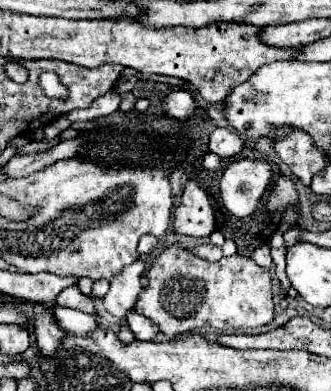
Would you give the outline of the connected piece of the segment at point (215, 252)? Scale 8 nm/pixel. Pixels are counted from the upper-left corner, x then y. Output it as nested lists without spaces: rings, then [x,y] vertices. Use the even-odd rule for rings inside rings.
[[[212,243],[196,247],[196,249],[194,249],[194,253],[198,253],[200,257],[206,257],[208,261],[218,261],[218,259],[222,257],[222,249],[220,249],[220,247],[216,247],[216,245],[212,245]]]

